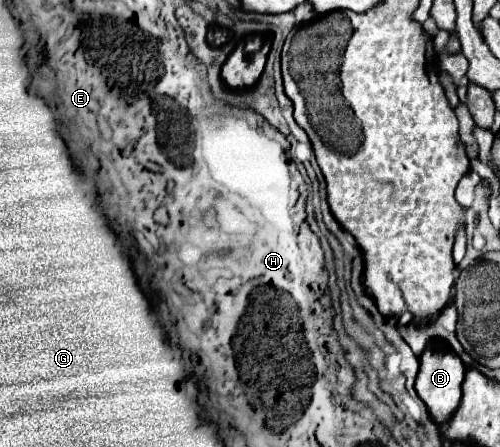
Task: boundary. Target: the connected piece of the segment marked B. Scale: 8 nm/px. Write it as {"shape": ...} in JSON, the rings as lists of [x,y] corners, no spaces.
{"shape":[[[425,351],[419,359],[419,375],[415,381],[415,391],[419,399],[427,405],[429,417],[441,427],[443,423],[449,423],[453,413],[459,407],[461,401],[461,383],[465,377],[465,365],[457,355],[449,355],[449,351]]]}

